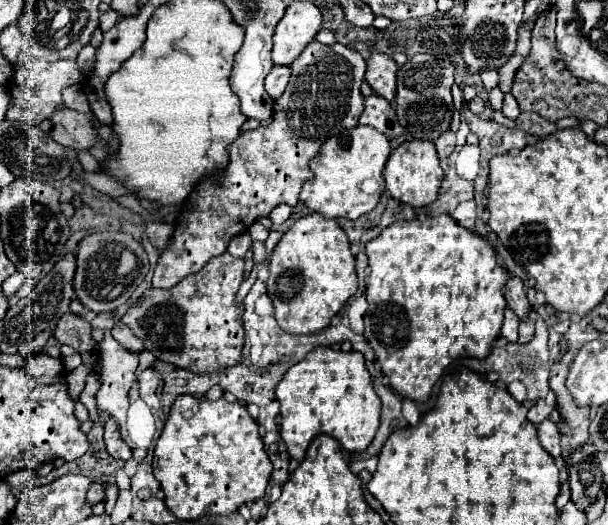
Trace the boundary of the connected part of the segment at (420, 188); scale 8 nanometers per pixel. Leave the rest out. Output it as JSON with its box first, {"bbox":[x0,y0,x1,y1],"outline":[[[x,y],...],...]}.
{"bbox":[384,140,444,206],"outline":[[[410,140],[400,144],[396,150],[392,150],[384,168],[386,190],[390,192],[390,196],[410,206],[426,206],[434,202],[438,196],[442,178],[444,178],[444,172],[438,164],[436,146],[430,140]]]}

